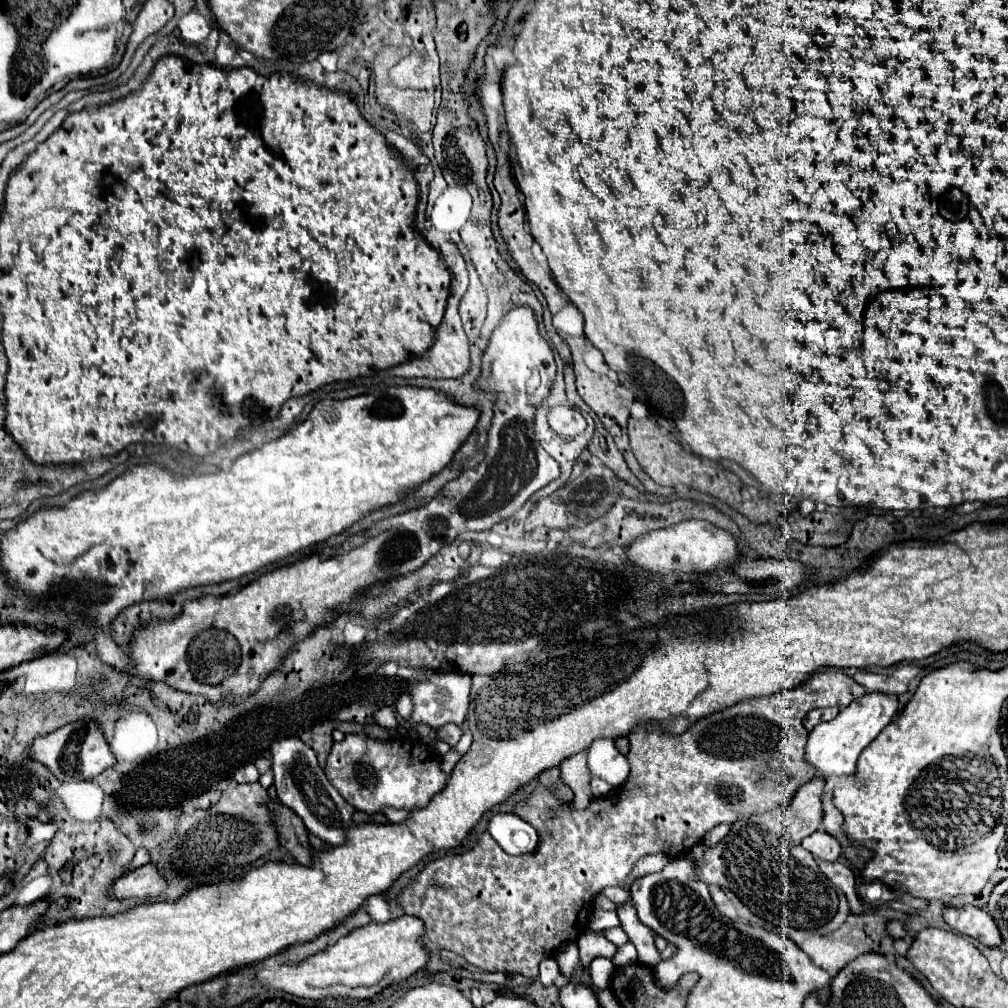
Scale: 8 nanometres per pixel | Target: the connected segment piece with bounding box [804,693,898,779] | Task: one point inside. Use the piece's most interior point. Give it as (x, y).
(833, 748)

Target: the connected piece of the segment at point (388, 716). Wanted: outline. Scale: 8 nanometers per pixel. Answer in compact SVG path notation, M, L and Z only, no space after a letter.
M382 705L382 707L377 710L377 712L374 714L374 718L375 723L382 727L396 729L399 724L395 716L395 709L386 705Z

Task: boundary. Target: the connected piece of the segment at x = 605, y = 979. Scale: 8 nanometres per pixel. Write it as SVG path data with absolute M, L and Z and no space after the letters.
M596 957L590 963L590 971L592 971L592 979L596 979L600 987L608 987L614 973L614 963L608 957Z

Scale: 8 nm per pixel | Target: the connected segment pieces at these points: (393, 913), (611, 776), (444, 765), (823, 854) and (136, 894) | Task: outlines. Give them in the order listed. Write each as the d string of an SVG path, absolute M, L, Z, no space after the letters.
M372 895L364 901L362 909L372 917L374 923L386 923L404 915L404 911L397 904L384 901L382 895Z
M596 739L590 745L588 767L596 777L608 781L614 787L622 785L630 773L628 759L616 749L612 739Z
M450 749L450 751L442 757L442 761L440 761L440 769L444 771L446 777L450 777L450 773L452 773L452 769L454 769L454 765L458 763L458 759L460 759L460 753L458 753L456 749Z
M816 831L816 833L808 835L802 841L802 847L806 851L810 851L814 857L824 859L824 861L838 861L838 857L842 855L842 845L838 843L836 837L832 837L826 831Z
M146 863L144 867L116 879L108 895L118 901L124 901L124 899L148 901L158 897L164 891L164 887L166 887L166 881L160 879L160 875L156 873L156 867L152 863Z

